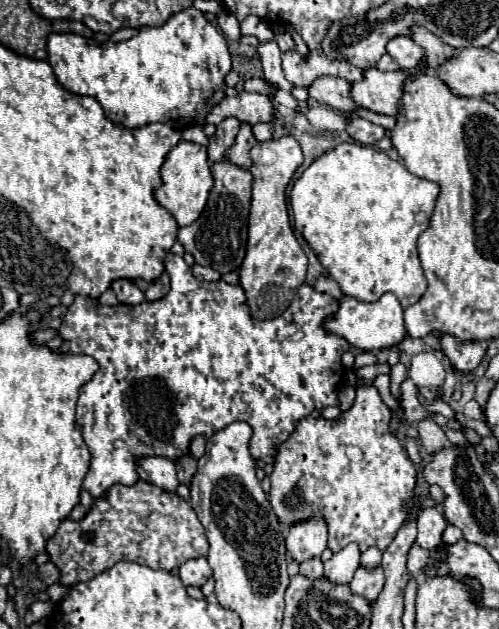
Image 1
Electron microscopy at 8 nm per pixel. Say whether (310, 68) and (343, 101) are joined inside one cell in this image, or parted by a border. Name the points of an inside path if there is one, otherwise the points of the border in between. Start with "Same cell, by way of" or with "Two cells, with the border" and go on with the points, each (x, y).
Two cells, with the border (308, 88), (316, 79), (325, 76), (339, 77), (352, 84)

